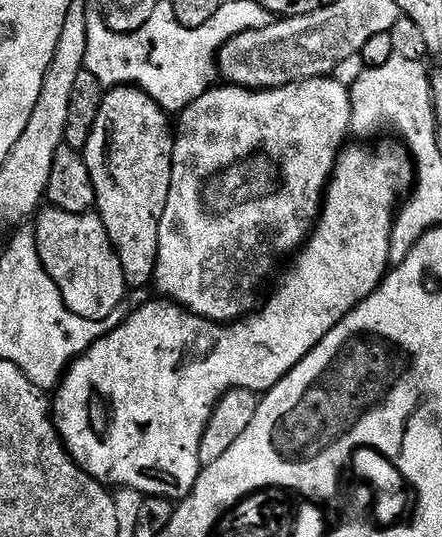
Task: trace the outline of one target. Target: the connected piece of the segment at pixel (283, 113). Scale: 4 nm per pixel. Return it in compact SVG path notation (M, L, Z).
M332 76L312 77L278 89L245 89L242 85L221 83L208 89L199 99L192 101L180 113L178 121L181 122L176 122L175 125L171 191L167 191L167 207L163 207L163 223L159 223L159 255L153 285L161 292L158 294L162 298L171 300L176 305L182 305L190 313L206 317L208 321L218 323L240 321L242 317L250 316L258 308L257 292L261 289L261 281L267 280L269 276L272 278L273 268L281 260L284 262L286 258L300 250L301 246L309 240L313 226L316 225L317 218L321 216L325 191L333 175L337 154L345 148L347 144L345 136L348 135L353 125L349 86L339 83Z

